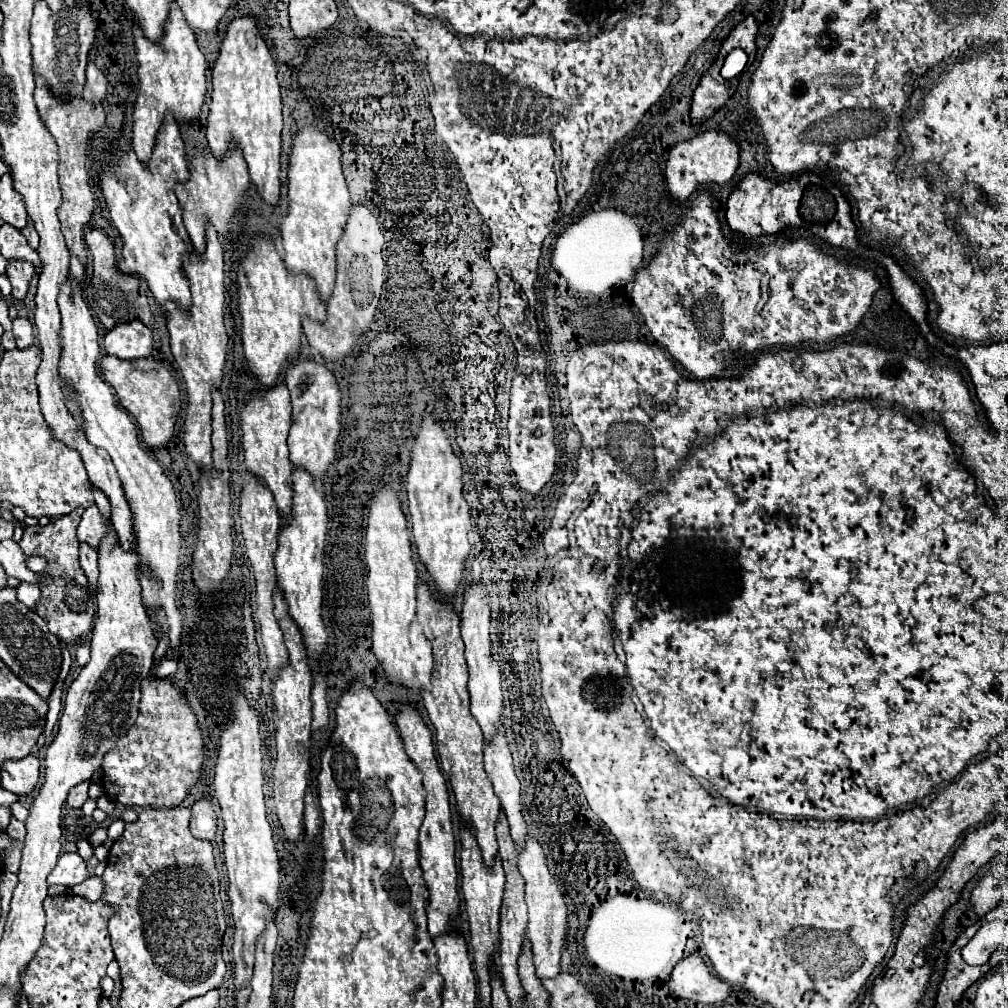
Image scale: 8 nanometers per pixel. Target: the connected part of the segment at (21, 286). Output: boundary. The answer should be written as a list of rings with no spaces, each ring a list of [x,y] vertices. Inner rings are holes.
[[[10,261],[6,267],[6,275],[12,283],[12,297],[18,301],[24,299],[28,285],[30,285],[30,279],[34,275],[34,267],[26,261]]]

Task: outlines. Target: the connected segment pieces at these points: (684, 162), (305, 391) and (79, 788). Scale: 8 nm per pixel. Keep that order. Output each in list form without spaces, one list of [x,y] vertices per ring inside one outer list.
[[[704,131],[698,137],[678,143],[670,149],[666,163],[666,181],[674,203],[686,203],[702,185],[724,185],[738,169],[738,145],[720,131]]]
[[[300,357],[294,367],[286,371],[286,385],[292,401],[292,427],[288,435],[292,467],[310,471],[314,481],[322,483],[336,459],[336,443],[340,435],[340,391],[336,379],[326,365]]]
[[[82,781],[76,787],[72,787],[70,793],[68,793],[66,805],[70,805],[70,807],[82,807],[82,803],[88,799],[88,785],[90,785],[90,781]]]

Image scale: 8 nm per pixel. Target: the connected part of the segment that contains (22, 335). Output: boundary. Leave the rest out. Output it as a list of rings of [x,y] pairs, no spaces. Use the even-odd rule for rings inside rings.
[[[16,317],[12,323],[14,323],[12,333],[14,333],[16,345],[18,345],[20,349],[28,349],[28,347],[34,343],[34,333],[32,333],[30,321],[24,319],[24,317]]]

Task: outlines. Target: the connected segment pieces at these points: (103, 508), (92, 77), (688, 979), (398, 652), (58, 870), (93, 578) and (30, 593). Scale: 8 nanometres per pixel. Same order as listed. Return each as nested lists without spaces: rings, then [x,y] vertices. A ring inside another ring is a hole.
[[[92,487],[92,493],[94,493],[94,501],[96,501],[96,507],[100,509],[100,513],[102,513],[102,517],[110,523],[110,501],[106,499],[106,495],[100,491],[100,489],[96,489],[96,487]]]
[[[88,63],[88,69],[86,69],[86,87],[84,87],[84,101],[90,103],[90,105],[102,103],[106,99],[106,87],[108,87],[106,77],[98,71],[98,67],[94,63]]]
[[[698,953],[684,957],[668,979],[668,991],[680,999],[694,1003],[720,1005],[728,999],[732,987],[714,977]]]
[[[384,487],[370,503],[364,559],[368,565],[366,589],[372,611],[372,653],[382,663],[388,683],[412,693],[428,691],[434,671],[432,647],[416,619],[416,565],[412,561],[406,517],[396,491],[390,487]]]
[[[64,853],[62,859],[58,859],[54,871],[48,875],[48,883],[64,887],[74,887],[84,879],[88,879],[88,869],[78,853]]]
[[[80,543],[80,567],[84,569],[84,573],[88,577],[90,591],[96,591],[96,581],[98,581],[98,553],[88,543]]]
[[[20,583],[18,585],[18,599],[26,603],[28,607],[34,607],[40,601],[40,587],[32,583]]]

